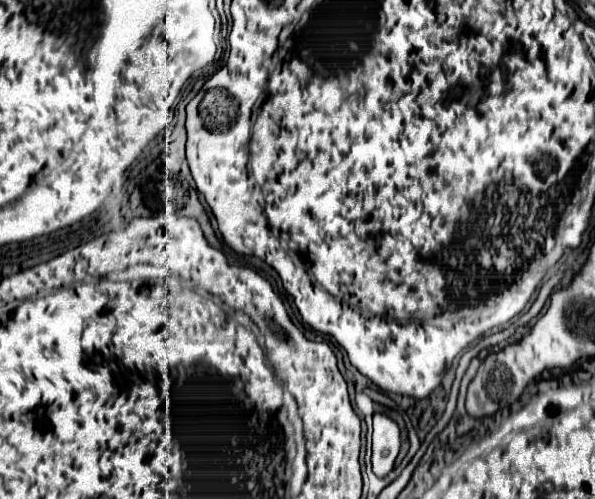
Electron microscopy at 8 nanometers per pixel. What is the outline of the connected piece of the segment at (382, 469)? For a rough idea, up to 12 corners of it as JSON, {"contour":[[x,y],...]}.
{"contour":[[374,414],[372,472],[384,478],[398,456],[394,420]]}

